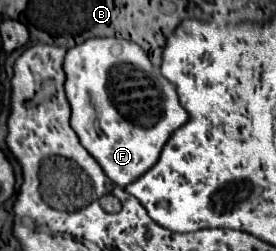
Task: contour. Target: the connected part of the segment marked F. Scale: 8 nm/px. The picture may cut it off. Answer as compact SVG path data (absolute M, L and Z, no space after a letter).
M90 38L68 50L64 72L64 88L72 106L70 124L82 146L118 186L128 186L140 178L140 174L148 172L158 162L172 132L188 120L174 84L152 66L146 52L130 40Z

